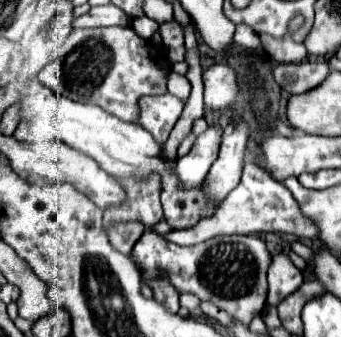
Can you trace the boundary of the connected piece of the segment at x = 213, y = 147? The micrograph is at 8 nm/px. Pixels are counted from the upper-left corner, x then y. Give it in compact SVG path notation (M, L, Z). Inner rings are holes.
M218 124L208 126L208 130L196 138L192 150L184 158L178 158L176 172L184 188L192 188L206 178L210 166L218 156L220 142L222 142L222 128Z

